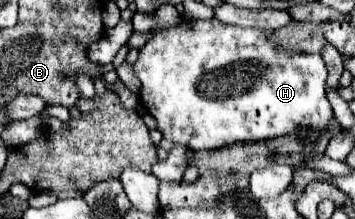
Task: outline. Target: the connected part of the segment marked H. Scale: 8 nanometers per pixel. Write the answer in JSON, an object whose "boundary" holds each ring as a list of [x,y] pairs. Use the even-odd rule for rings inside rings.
{"boundary":[[[207,18],[207,20],[183,20],[181,24],[167,28],[163,32],[157,32],[139,52],[139,58],[135,62],[135,74],[141,80],[141,102],[145,104],[147,112],[157,120],[159,130],[163,132],[163,138],[173,140],[177,144],[183,144],[191,150],[213,150],[213,148],[221,148],[221,146],[229,146],[235,142],[257,142],[257,140],[267,140],[267,138],[277,138],[277,136],[285,136],[295,132],[301,126],[309,126],[309,128],[317,128],[317,130],[327,130],[329,122],[333,120],[333,110],[331,104],[325,96],[325,78],[327,78],[327,70],[325,70],[325,62],[321,58],[321,54],[293,54],[283,50],[273,38],[269,30],[255,30],[255,28],[241,28],[241,26],[233,26],[233,24],[225,24],[221,20],[215,18]]]}

